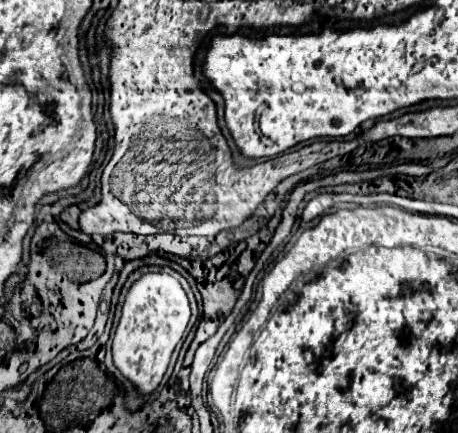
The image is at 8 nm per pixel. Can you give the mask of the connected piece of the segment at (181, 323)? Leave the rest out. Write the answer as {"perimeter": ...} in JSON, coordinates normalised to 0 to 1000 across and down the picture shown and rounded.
{"perimeter":[[[319,630],[288,654],[275,677],[262,751],[249,774],[245,820],[249,843],[266,866],[288,880],[306,908],[332,908],[371,838],[376,811],[397,783],[415,741],[415,700],[397,658],[367,630]]]}

